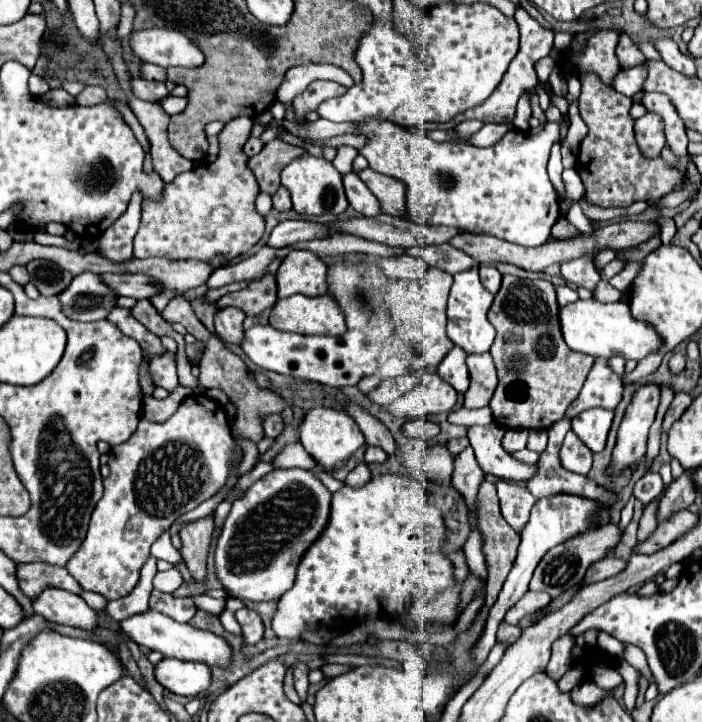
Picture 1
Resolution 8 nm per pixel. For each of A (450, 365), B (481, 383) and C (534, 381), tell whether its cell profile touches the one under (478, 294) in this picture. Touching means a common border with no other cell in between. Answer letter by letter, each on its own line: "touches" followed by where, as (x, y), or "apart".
A: touches (462, 348)
B: touches (478, 352)
C: touches (491, 323)

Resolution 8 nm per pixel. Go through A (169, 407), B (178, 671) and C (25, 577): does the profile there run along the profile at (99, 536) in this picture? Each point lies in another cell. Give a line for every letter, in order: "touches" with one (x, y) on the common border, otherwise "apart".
A: touches (170, 416)
B: apart
C: touches (74, 578)

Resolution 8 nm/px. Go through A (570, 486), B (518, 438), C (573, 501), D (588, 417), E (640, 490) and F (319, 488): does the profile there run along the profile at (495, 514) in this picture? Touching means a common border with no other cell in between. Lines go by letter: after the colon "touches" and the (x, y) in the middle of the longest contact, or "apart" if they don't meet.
A: apart
B: apart
C: touches (508, 572)
D: apart
E: apart
F: apart

